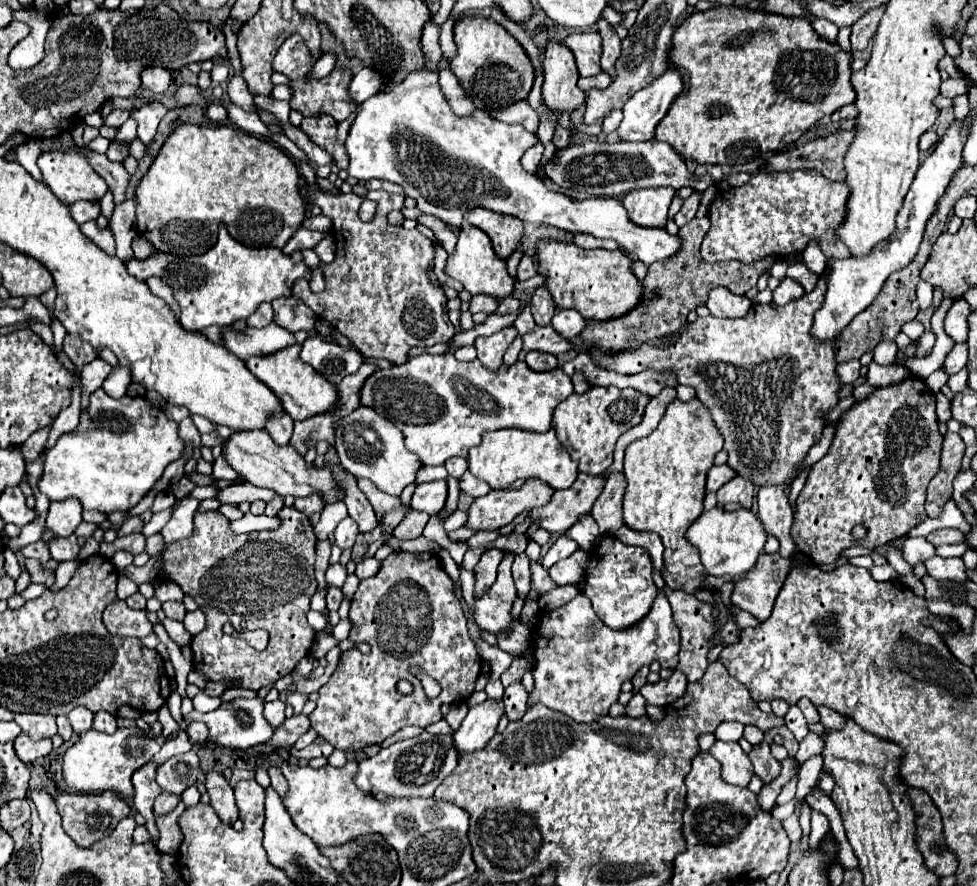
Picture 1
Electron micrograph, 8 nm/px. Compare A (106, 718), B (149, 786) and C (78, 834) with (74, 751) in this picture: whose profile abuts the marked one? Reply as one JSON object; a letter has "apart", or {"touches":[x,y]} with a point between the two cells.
{"A":{"touches":[104,732]},"B":{"touches":[131,778]},"C":{"touches":[104,791]}}

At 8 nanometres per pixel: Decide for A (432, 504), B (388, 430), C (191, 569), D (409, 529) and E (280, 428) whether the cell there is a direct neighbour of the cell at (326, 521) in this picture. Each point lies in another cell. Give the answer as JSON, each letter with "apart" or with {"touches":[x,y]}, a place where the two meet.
{"A":"apart","B":"apart","C":{"touches":[314,533]},"D":"apart","E":"apart"}

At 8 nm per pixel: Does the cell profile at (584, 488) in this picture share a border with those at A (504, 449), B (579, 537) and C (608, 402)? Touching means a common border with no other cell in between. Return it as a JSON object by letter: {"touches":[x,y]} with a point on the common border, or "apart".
{"A":{"touches":[570,485]},"B":{"touches":[577,521]},"C":{"touches":[590,474]}}

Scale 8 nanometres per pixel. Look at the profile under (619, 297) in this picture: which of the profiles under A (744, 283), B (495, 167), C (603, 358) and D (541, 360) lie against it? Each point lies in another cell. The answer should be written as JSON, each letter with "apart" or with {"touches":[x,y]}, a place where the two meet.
{"A":{"touches":[625,312]},"B":{"touches":[625,252]},"C":"apart","D":"apart"}

